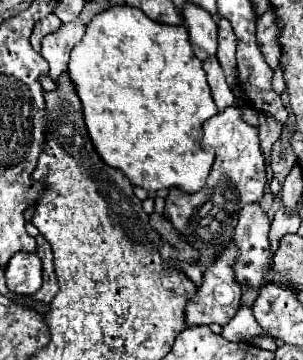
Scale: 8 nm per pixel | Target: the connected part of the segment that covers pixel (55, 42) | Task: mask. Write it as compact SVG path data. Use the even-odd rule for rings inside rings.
M75 19L71 23L63 23L57 31L49 33L43 37L43 49L41 55L47 59L51 71L49 77L57 81L57 77L67 69L69 63L69 53L77 41L81 41L85 33L85 23L81 19Z

